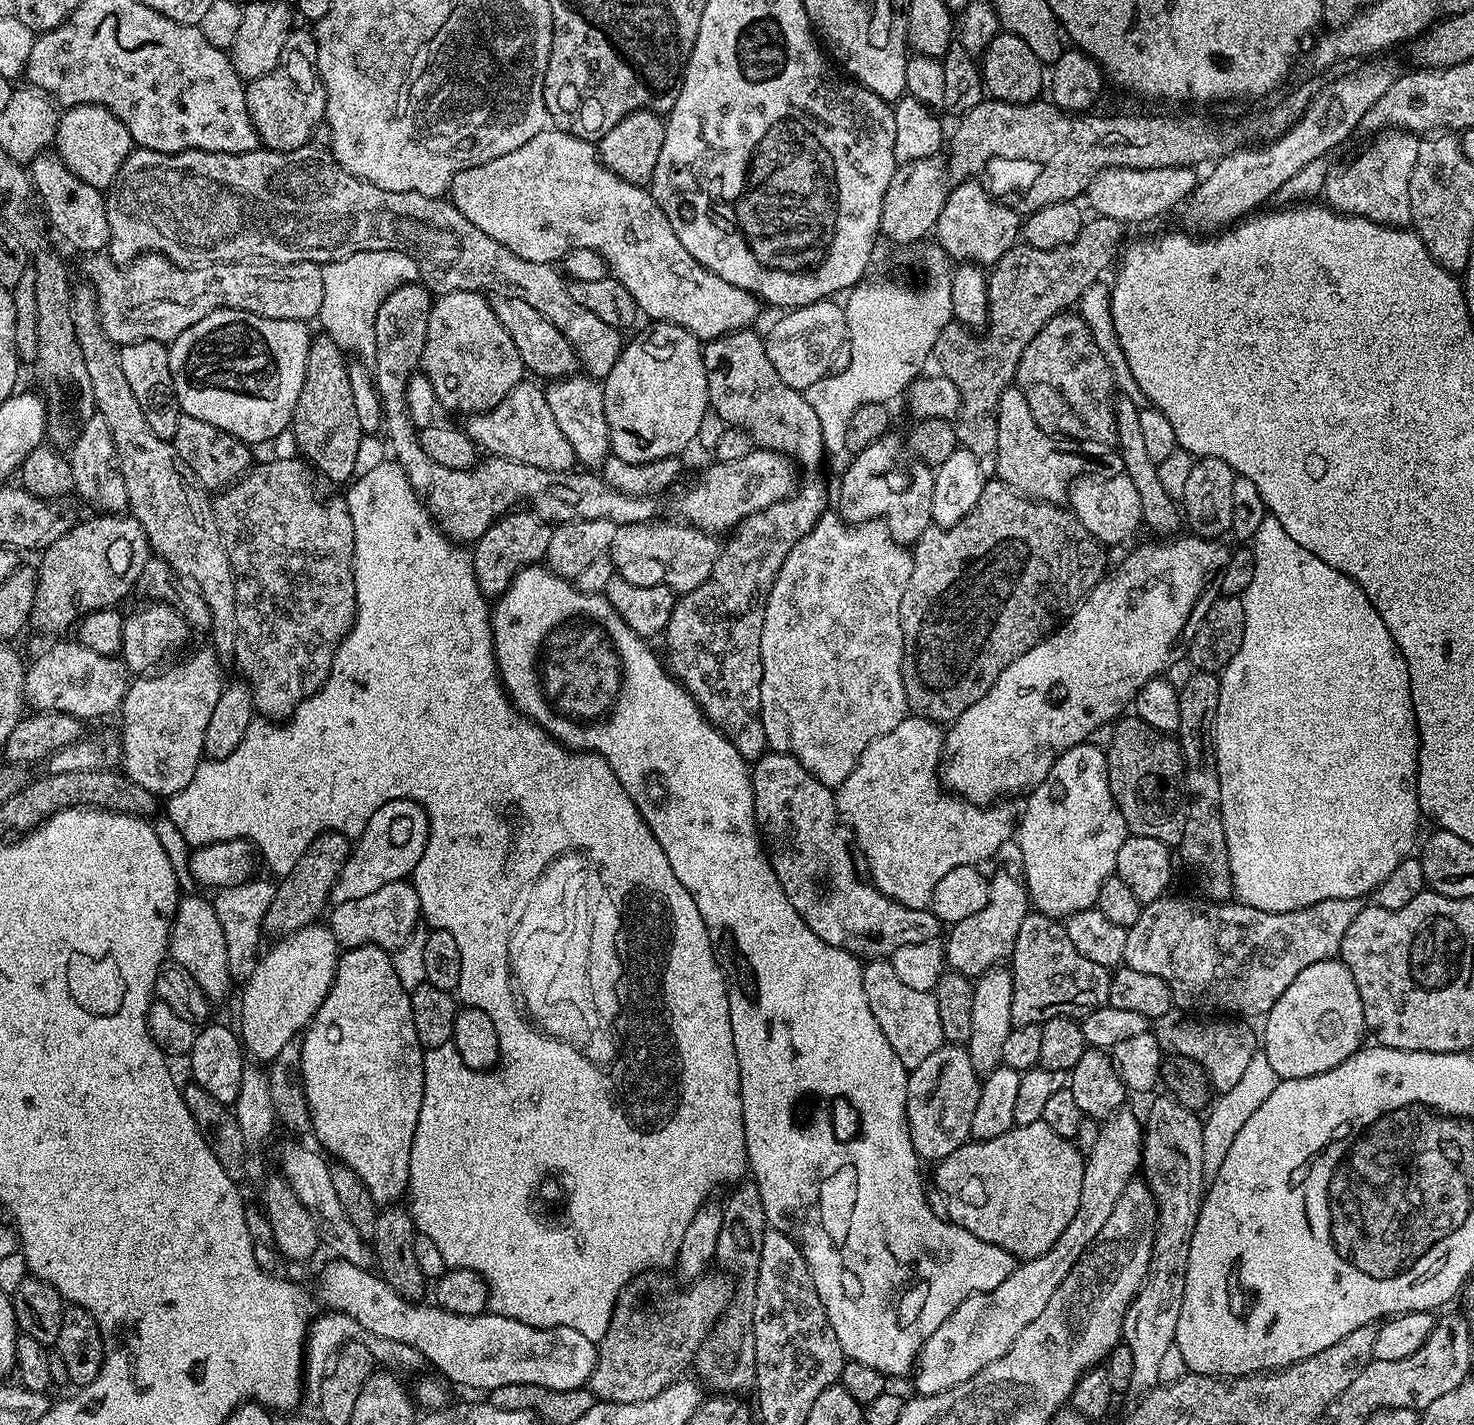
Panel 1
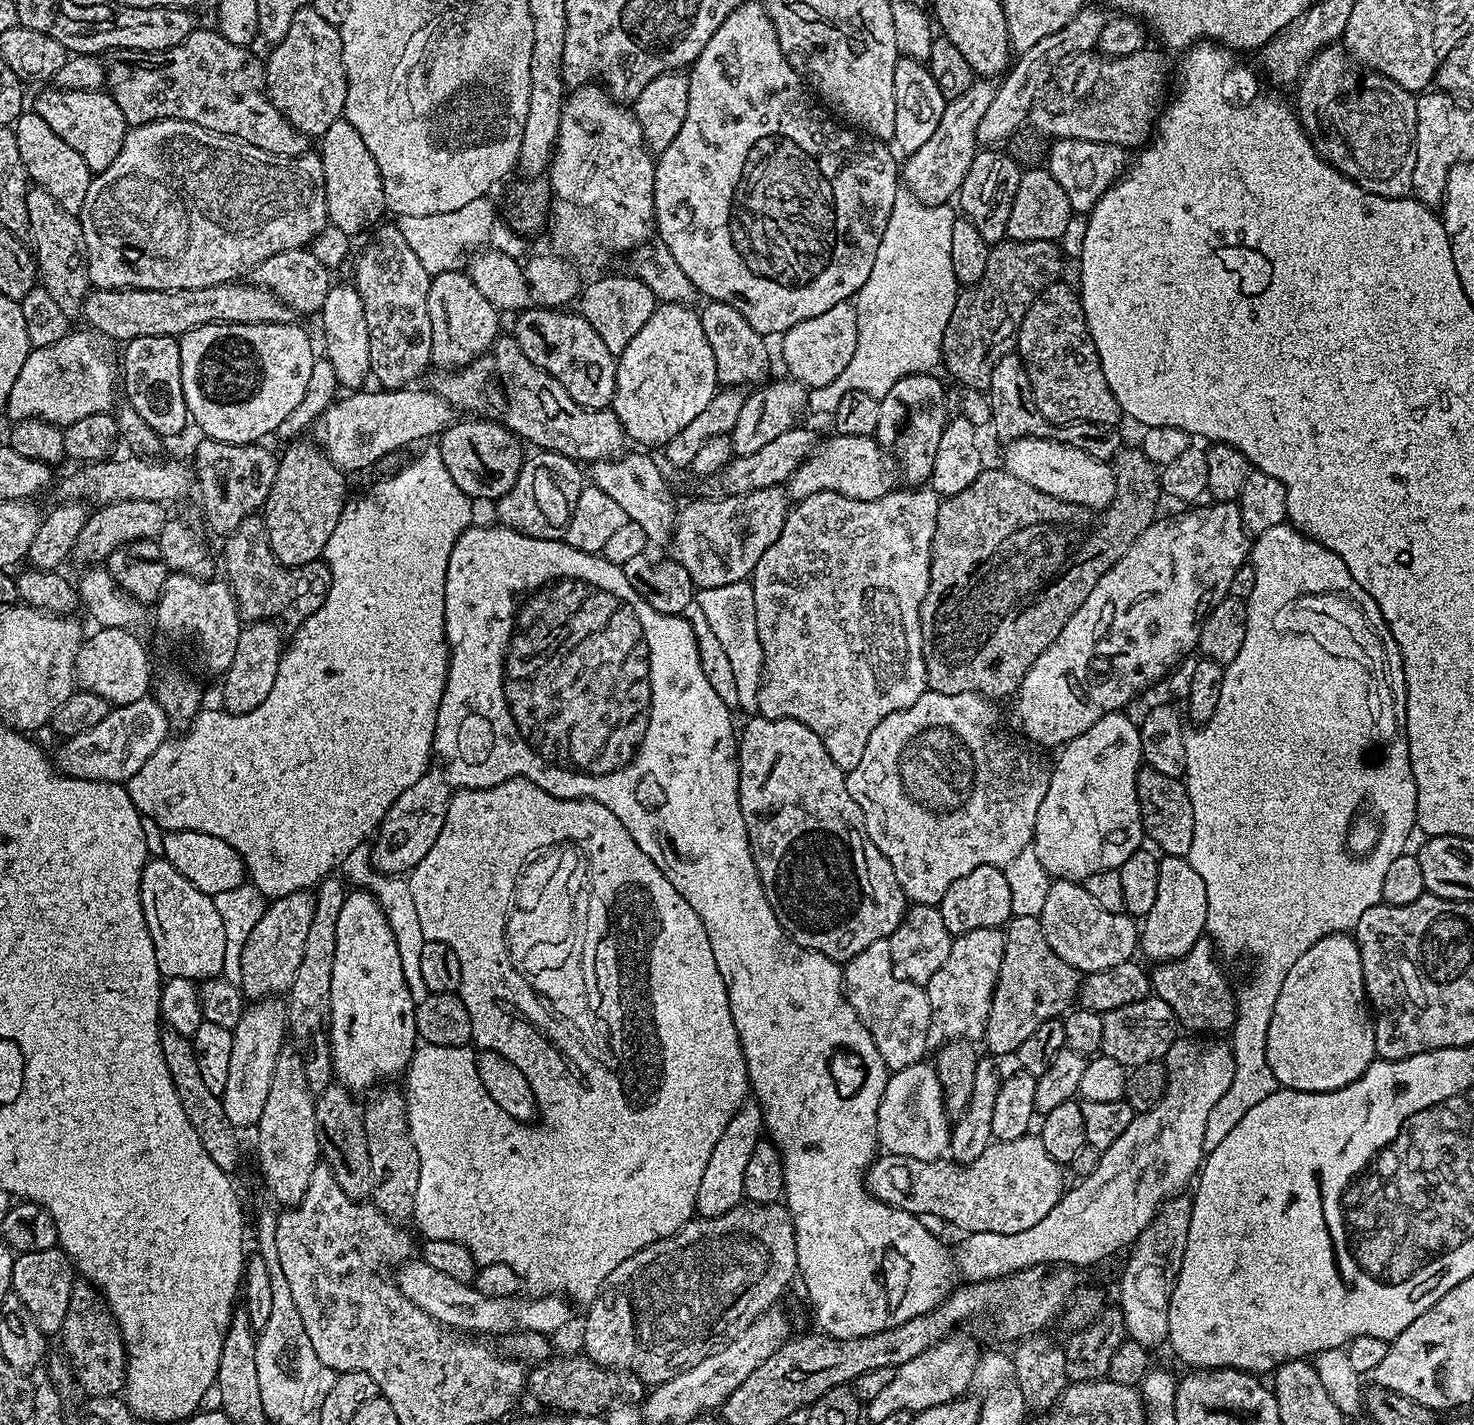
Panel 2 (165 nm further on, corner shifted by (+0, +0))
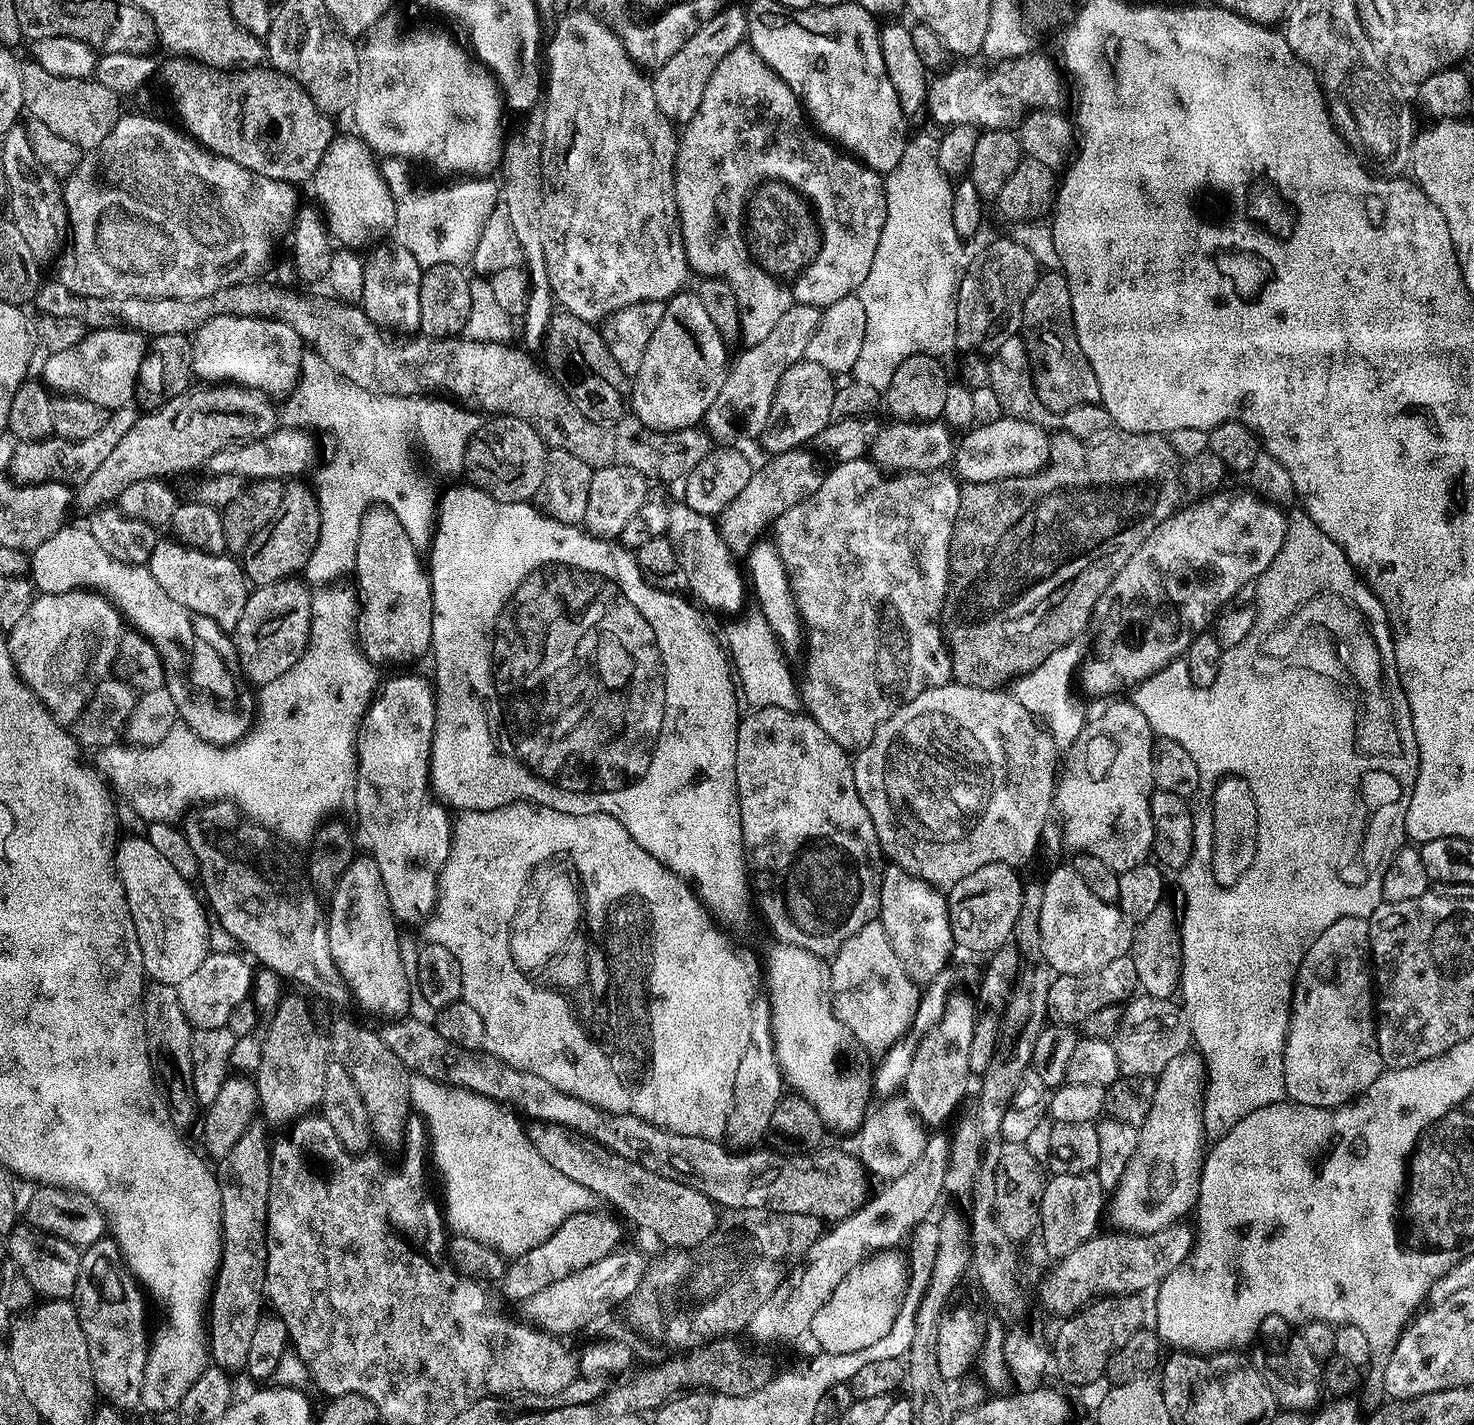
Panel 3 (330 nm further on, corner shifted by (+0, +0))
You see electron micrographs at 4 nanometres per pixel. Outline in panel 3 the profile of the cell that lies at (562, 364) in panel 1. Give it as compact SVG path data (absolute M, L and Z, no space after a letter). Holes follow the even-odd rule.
M557 311L548 324L543 347L551 379L560 385L568 400L574 402L574 406L582 410L586 418L599 424L613 424L629 415L630 377L622 374L618 362L614 362L601 329L596 324L588 324L566 311Z

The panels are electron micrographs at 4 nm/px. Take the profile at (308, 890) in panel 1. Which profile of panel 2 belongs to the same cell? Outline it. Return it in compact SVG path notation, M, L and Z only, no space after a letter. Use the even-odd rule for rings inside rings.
M305 890L286 894L282 898L271 901L265 907L264 913L251 930L249 938L242 949L242 984L239 988L249 1001L267 1000L273 994L287 993L294 982L294 974L298 974L298 965L302 963L302 949L306 946L306 938L310 931L310 922L314 918L315 895L311 891Z

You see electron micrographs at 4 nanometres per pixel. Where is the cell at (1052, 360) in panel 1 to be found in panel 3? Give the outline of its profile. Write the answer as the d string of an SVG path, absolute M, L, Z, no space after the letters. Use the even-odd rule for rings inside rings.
M1041 271L1034 290L1030 290L1030 298L1026 298L1019 335L1024 338L1032 367L1032 385L1042 406L1052 412L1065 412L1074 406L1100 403L1098 378L1094 378L1094 370L1078 342L1070 286L1063 272Z

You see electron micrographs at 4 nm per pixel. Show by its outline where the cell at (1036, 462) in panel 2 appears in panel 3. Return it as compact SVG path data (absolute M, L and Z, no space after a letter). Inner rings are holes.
M1005 415L998 422L973 427L961 436L964 437L961 440L959 437L954 448L954 472L961 481L970 484L1025 476L1048 463L1049 433L1028 420L1015 420L1013 416Z

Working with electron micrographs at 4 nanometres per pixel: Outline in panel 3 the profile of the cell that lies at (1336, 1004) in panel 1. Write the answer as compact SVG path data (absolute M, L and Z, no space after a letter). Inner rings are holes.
M1357 914L1338 918L1317 931L1310 950L1300 963L1296 988L1292 991L1292 1013L1284 1047L1286 1096L1293 1104L1315 1108L1341 1108L1350 1104L1385 1071L1376 1037L1374 1011L1374 965L1370 946L1370 926Z

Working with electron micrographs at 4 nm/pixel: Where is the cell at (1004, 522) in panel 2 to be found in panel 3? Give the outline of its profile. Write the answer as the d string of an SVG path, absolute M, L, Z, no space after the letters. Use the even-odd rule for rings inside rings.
M1112 430L1095 442L1080 440L1069 432L1057 431L1048 442L1048 463L1036 472L1025 476L1011 476L994 482L981 484L965 483L960 489L960 509L952 527L950 546L950 579L948 597L944 599L942 627L948 651L952 653L952 675L955 683L975 688L996 688L1003 680L1026 675L1028 671L1042 665L1054 650L1066 646L1071 640L1085 635L1084 627L1093 623L1096 604L1106 594L1106 590L1122 566L1130 562L1134 550L1154 534L1154 530L1173 512L1181 507L1182 461L1174 450L1171 439L1159 432L1122 432Z

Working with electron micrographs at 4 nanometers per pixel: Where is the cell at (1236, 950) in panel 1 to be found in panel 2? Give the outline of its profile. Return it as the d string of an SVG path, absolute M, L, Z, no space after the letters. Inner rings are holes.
M1201 938L1195 946L1184 957L1177 960L1170 960L1164 963L1157 963L1154 970L1151 969L1150 979L1152 982L1152 992L1175 1014L1181 1029L1192 1034L1216 1034L1219 1028L1227 1029L1236 1021L1236 1001L1234 992L1228 989L1228 980L1224 977L1224 972L1220 969L1220 964L1216 961L1217 953L1211 939Z

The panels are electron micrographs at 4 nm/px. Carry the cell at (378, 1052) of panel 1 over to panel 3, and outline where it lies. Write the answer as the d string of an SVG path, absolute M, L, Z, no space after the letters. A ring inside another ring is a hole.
M367 854L357 855L338 878L330 896L332 908L330 904L326 912L330 954L334 954L334 962L348 983L354 1000L383 1018L405 1015L410 1006L410 990L414 984L408 980L402 964L401 929L392 912L386 886L382 886L382 874L372 857Z

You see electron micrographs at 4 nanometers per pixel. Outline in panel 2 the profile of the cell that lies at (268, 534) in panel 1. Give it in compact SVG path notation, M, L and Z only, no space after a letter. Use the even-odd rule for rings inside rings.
M259 515L247 516L242 526L238 526L238 530L234 530L223 544L222 568L228 571L226 583L232 589L240 615L245 621L285 620L291 626L299 626L307 616L314 614L314 610L318 610L318 606L322 606L332 581L327 564L320 560L301 568L287 568L279 564L270 550L264 521Z

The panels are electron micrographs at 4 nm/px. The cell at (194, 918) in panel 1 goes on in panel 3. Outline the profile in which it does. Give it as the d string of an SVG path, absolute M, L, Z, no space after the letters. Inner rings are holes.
M128 834L123 838L124 841L121 839L115 845L114 863L134 922L140 947L139 963L144 965L149 981L178 986L189 974L194 974L210 954L209 913L193 885L180 877L173 866L154 850L147 835Z

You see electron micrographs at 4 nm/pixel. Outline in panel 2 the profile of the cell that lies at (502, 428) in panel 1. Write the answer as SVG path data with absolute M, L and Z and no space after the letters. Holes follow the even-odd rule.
M409 386L395 390L375 390L376 392L352 390L341 395L320 415L319 420L315 421L315 443L324 449L324 454L329 462L338 466L341 472L351 474L351 472L360 472L363 468L378 463L387 452L396 452L399 448L414 443L415 440L424 440L427 436L439 437L440 433L454 422L453 406L450 402L446 402L446 398L442 398L436 392L420 387Z

